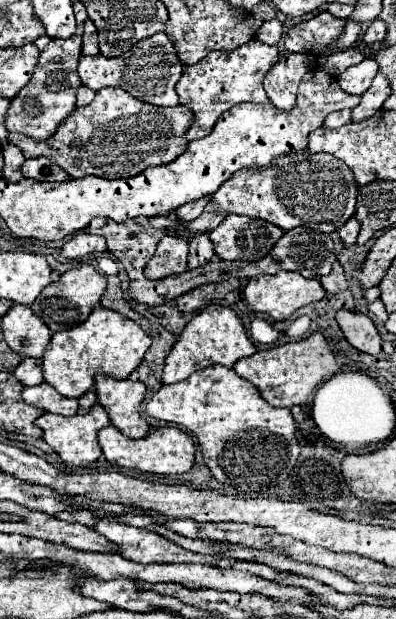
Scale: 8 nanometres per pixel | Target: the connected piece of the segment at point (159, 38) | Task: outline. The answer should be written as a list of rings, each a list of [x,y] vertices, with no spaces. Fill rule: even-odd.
[[[156,33],[154,37],[140,41],[140,45],[136,45],[136,53],[132,51],[130,57],[108,59],[108,57],[100,57],[100,55],[82,55],[77,70],[82,85],[90,87],[92,91],[100,91],[102,87],[122,87],[124,91],[128,91],[132,97],[136,97],[140,101],[168,107],[168,105],[178,103],[174,87],[184,71],[184,65],[180,65],[174,45],[168,39],[168,35]]]

